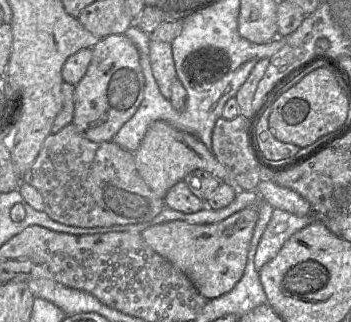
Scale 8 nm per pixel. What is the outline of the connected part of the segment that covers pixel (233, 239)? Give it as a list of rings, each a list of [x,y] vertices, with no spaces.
[[[249,206],[215,224],[170,221],[153,225],[141,233],[156,253],[182,271],[206,298],[218,298],[231,291],[244,275],[254,229],[259,218],[257,206]]]

